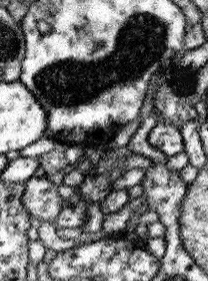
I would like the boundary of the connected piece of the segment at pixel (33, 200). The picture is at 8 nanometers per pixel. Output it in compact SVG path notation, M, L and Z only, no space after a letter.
M32 176L25 181L25 193L22 203L30 215L43 221L55 221L61 210L57 186L45 177Z

